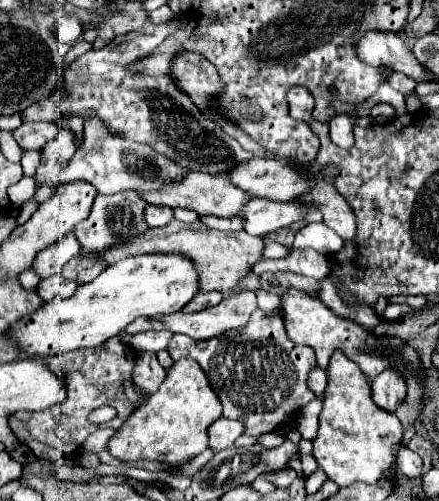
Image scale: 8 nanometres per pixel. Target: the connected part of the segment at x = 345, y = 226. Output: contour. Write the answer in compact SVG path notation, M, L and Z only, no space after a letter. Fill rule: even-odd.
M316 186L306 202L316 202L320 206L320 212L324 216L324 224L332 228L342 240L354 240L356 238L356 216L352 206L342 198L342 194L332 186Z

